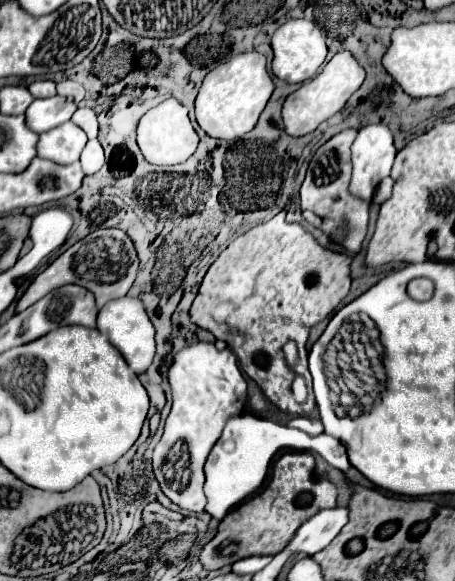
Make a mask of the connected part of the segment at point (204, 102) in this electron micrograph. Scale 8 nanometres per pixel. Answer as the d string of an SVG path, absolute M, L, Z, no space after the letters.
M250 51L234 55L218 63L204 79L202 89L196 97L196 121L198 125L216 139L238 139L252 131L264 111L270 95L274 93L274 81L266 71L266 57Z

